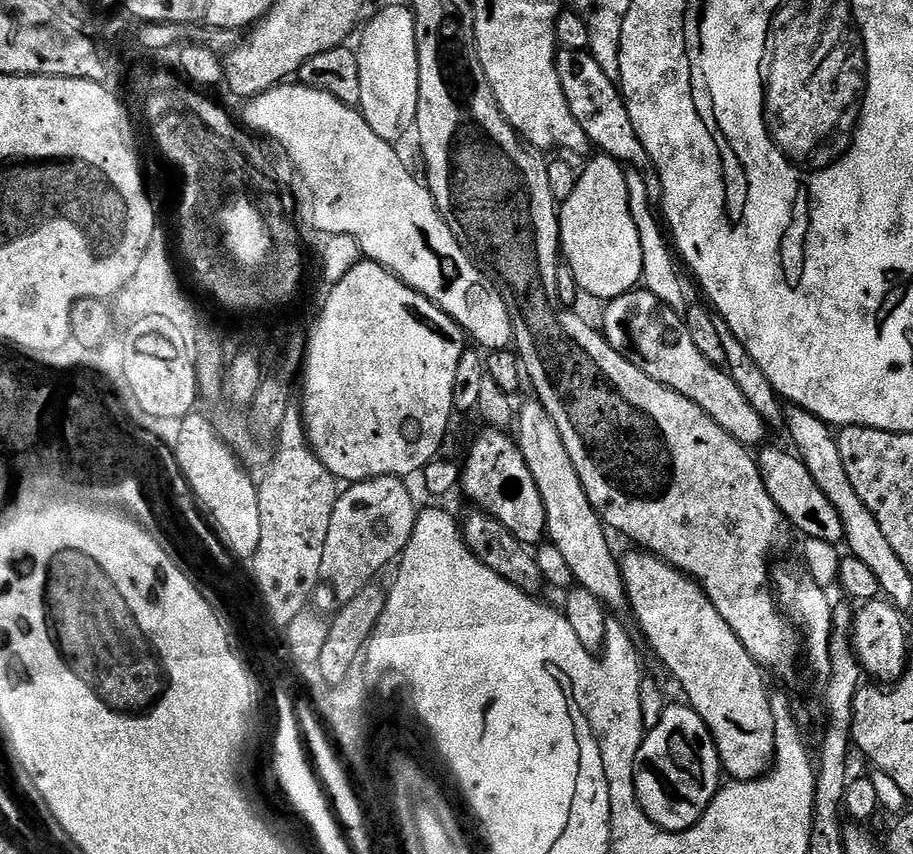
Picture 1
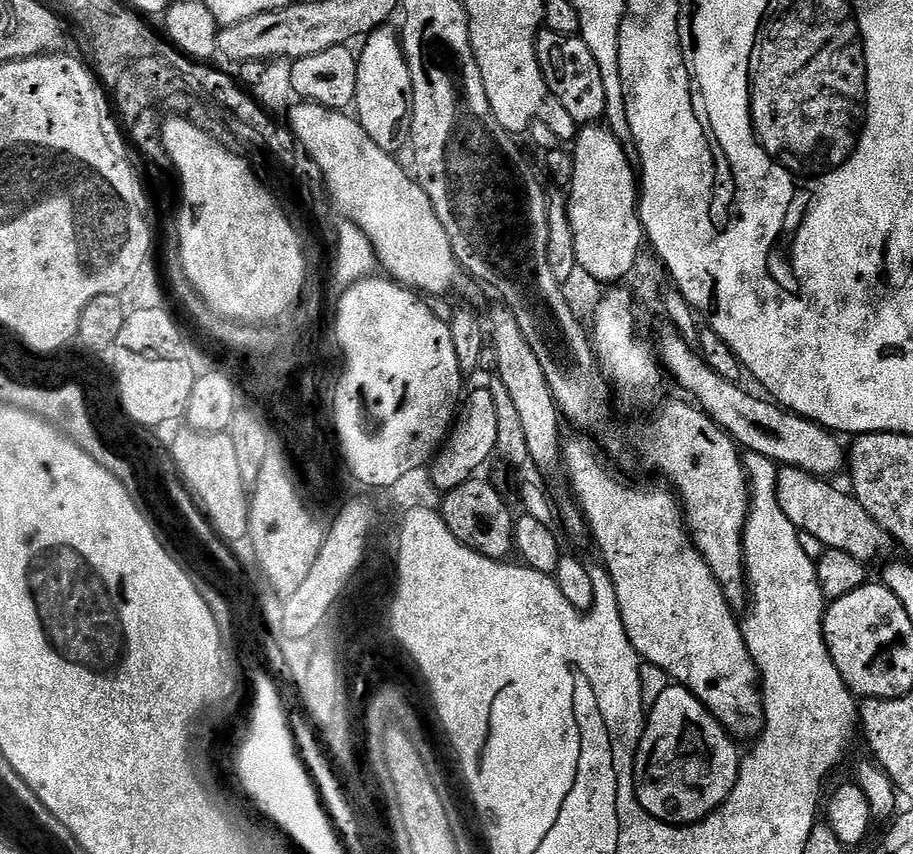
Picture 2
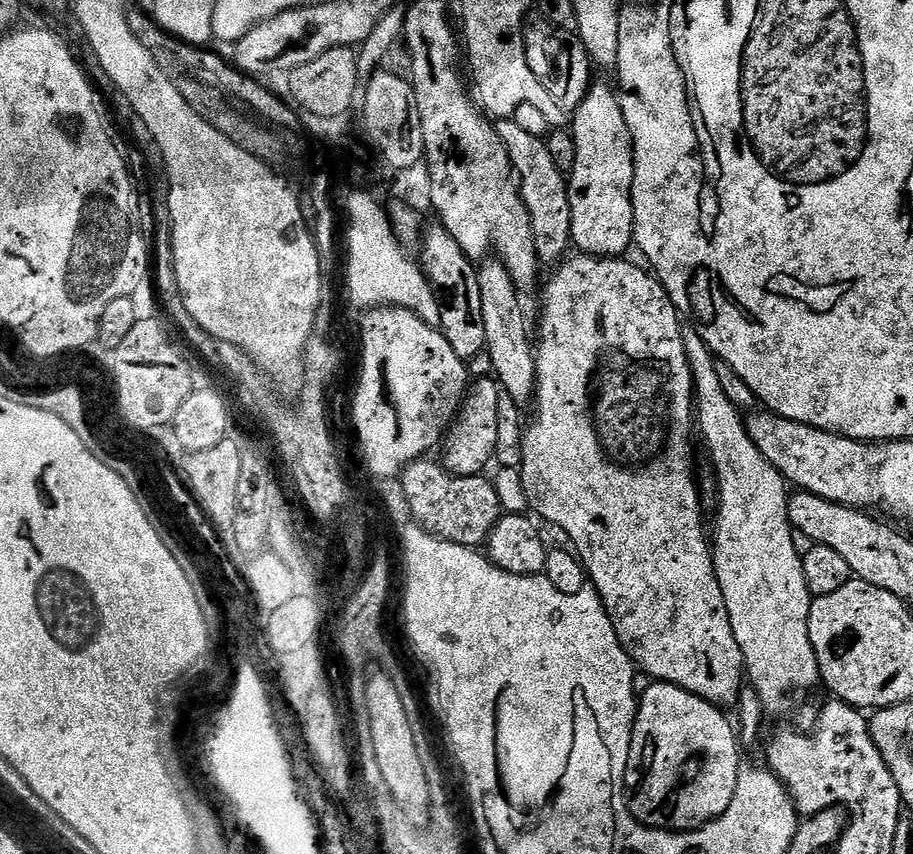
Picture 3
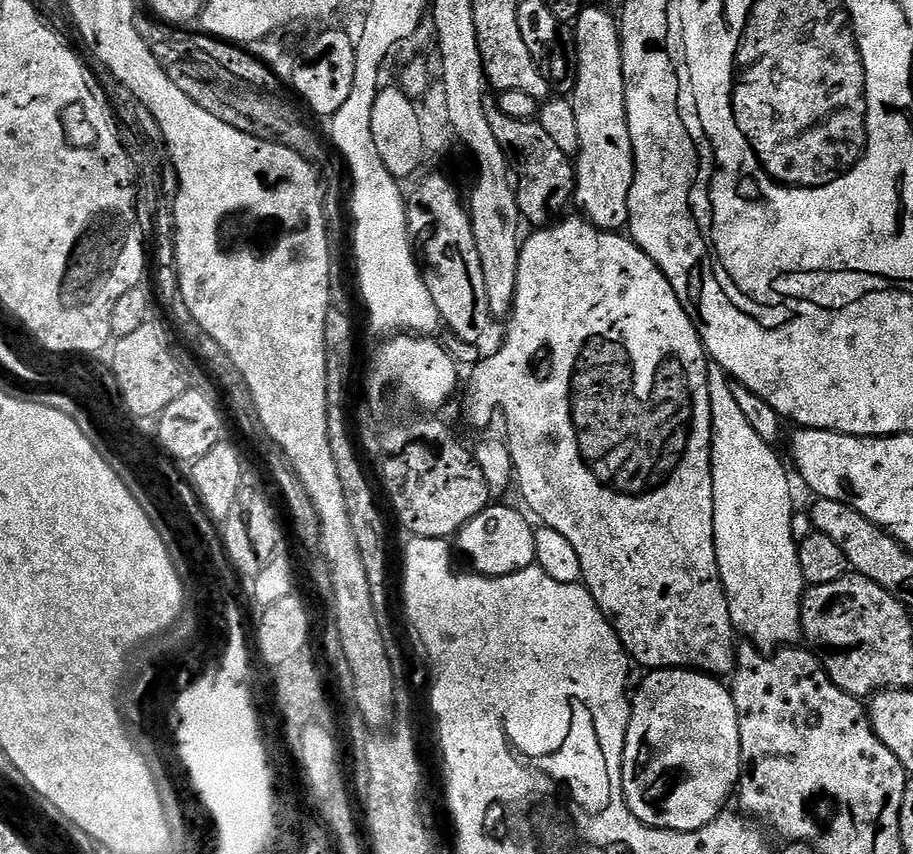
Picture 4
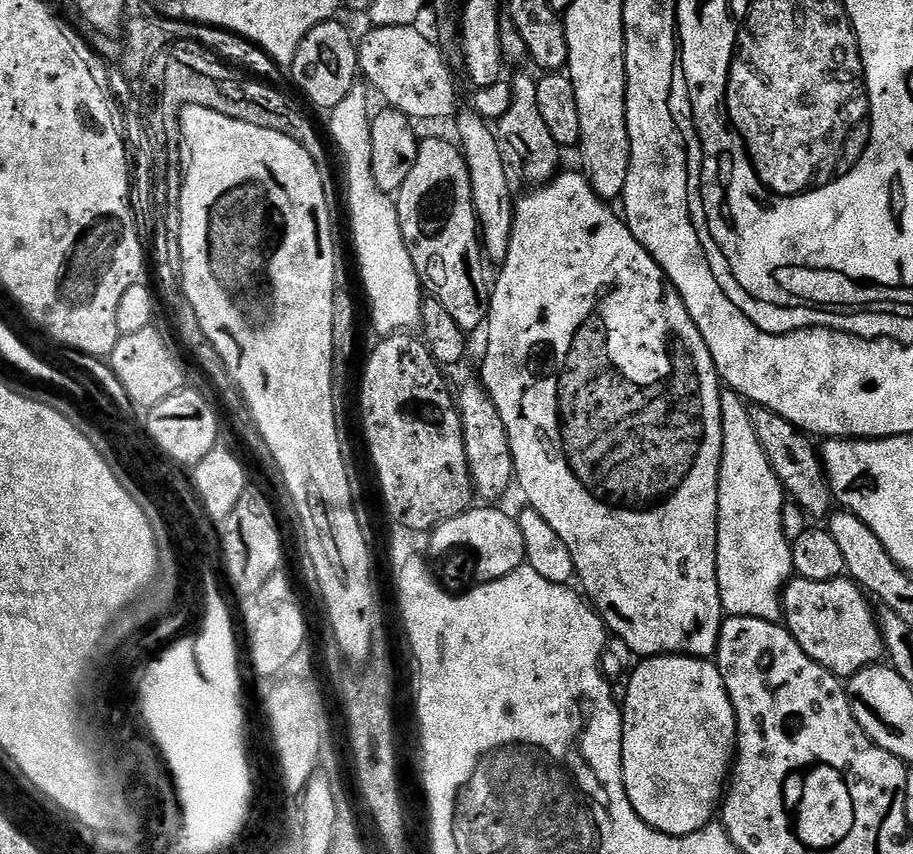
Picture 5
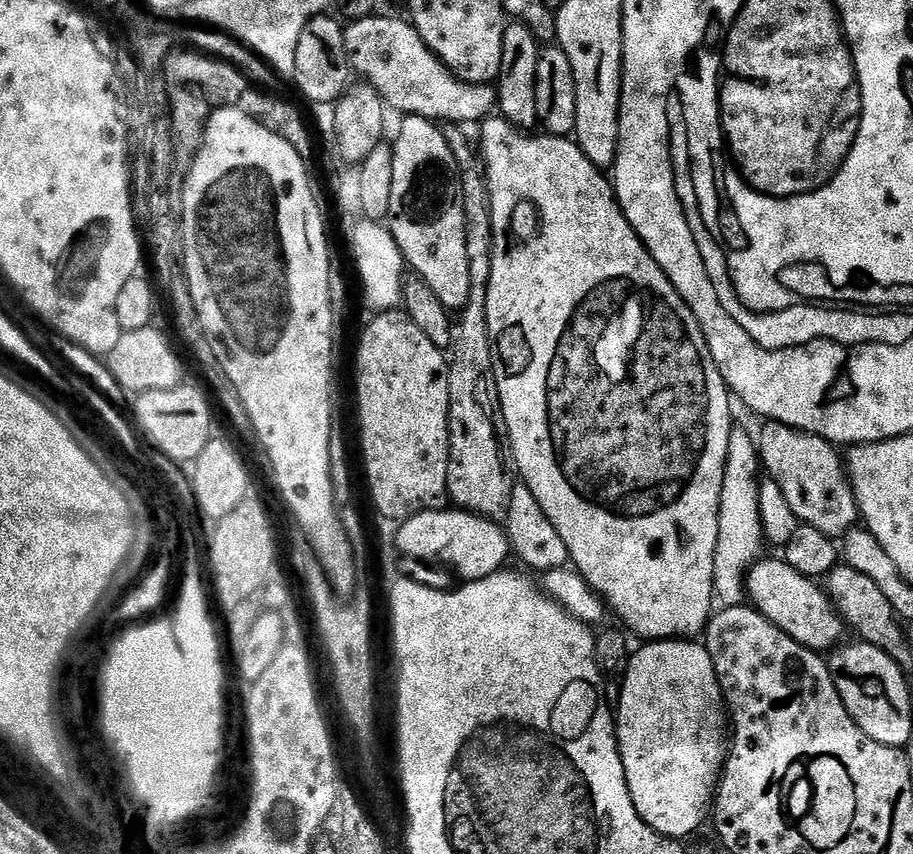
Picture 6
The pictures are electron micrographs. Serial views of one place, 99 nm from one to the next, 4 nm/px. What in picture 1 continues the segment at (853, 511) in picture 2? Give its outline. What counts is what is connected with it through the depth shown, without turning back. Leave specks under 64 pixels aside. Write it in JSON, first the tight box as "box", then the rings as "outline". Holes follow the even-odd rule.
{"box":[758,446,844,545],"outline":[[[764,446],[759,449],[758,463],[762,482],[770,498],[774,498],[774,506],[778,506],[778,510],[791,527],[793,524],[801,532],[801,537],[822,539],[824,542],[839,545],[844,538],[842,518],[838,518],[838,510],[834,510],[830,498],[826,498],[818,482],[810,478],[810,470],[803,460],[795,451],[787,447],[786,449],[768,447]]]}

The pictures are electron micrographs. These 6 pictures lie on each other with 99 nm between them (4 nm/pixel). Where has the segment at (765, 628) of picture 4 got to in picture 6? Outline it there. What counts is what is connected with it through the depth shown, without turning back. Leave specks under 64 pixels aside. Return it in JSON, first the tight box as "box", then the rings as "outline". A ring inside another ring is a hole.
{"box":[714,427,766,606],"outline":[[[733,427],[722,482],[718,546],[714,558],[714,586],[716,587],[714,596],[724,606],[745,603],[746,573],[751,565],[765,555],[766,541],[760,517],[760,486],[758,483],[761,472],[760,450],[753,433],[751,436],[744,428]]]}

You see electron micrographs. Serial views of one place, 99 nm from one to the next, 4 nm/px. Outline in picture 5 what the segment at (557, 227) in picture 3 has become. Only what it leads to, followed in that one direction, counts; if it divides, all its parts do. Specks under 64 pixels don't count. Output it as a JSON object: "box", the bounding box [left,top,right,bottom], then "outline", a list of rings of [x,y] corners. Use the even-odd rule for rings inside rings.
{"box":[498,75,562,186],"outline":[[[535,75],[511,77],[513,101],[509,110],[498,121],[498,136],[507,145],[510,152],[510,147],[512,147],[513,154],[520,159],[520,164],[524,167],[525,178],[533,180],[531,182],[533,185],[543,186],[561,171],[560,155],[562,155],[562,149],[559,144],[554,142],[554,138],[550,135],[550,130],[546,127],[546,122],[538,110],[536,81]]]}

